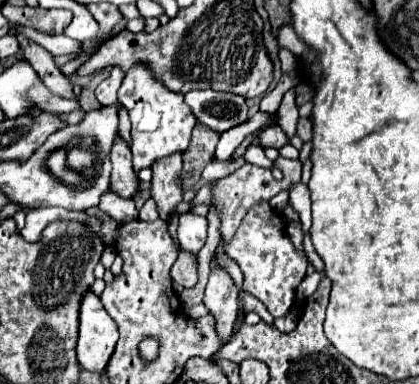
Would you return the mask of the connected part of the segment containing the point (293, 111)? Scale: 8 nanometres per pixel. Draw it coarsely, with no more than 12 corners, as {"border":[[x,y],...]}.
{"border":[[295,89],[285,93],[277,125],[293,139],[299,119]]}

